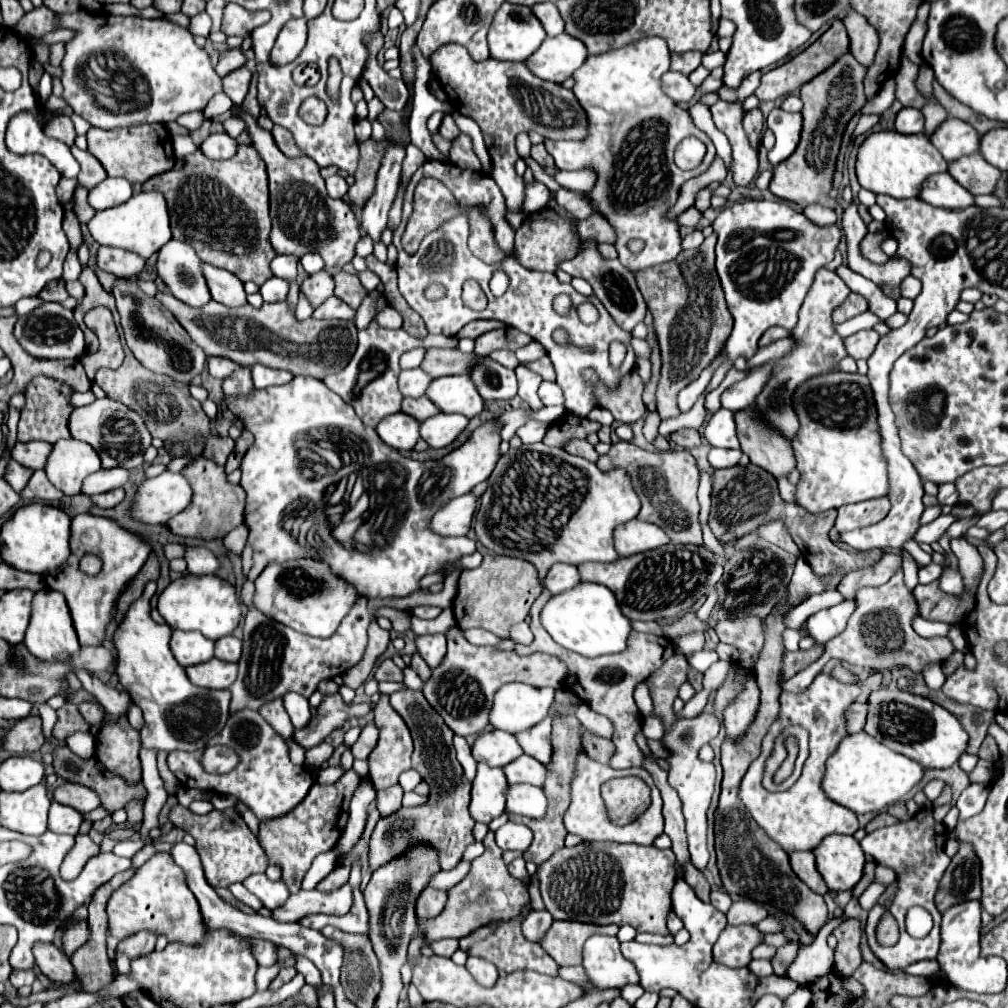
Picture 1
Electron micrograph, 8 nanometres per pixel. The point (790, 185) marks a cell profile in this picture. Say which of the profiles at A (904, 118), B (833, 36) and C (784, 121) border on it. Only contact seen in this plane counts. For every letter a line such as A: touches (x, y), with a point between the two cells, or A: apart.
A: apart
B: touches (823, 71)
C: touches (797, 143)

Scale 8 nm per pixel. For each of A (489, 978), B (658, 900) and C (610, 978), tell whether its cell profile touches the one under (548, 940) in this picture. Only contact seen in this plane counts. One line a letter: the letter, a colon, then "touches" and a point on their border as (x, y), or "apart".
A: apart
B: touches (587, 922)
C: touches (588, 938)

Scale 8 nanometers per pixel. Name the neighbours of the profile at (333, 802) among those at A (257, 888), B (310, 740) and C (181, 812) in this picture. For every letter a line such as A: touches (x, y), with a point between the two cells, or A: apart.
A: touches (286, 884)
B: apart
C: touches (263, 849)

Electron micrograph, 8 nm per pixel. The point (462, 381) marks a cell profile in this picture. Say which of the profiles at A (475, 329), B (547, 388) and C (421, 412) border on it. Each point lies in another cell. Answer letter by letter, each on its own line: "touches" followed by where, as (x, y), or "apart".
A: apart
B: apart
C: touches (433, 402)

